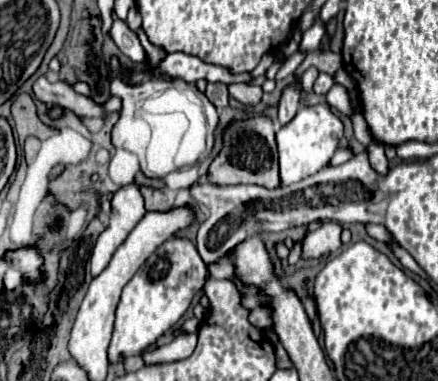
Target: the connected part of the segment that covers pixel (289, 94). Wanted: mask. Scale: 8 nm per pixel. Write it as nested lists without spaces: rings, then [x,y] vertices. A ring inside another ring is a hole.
[[[294,79],[294,83],[286,85],[282,95],[280,95],[280,101],[278,101],[278,121],[282,125],[286,125],[298,111],[300,107],[300,81]]]

